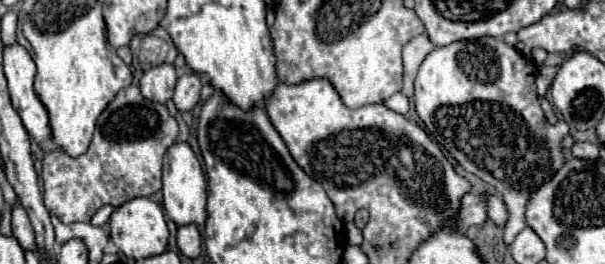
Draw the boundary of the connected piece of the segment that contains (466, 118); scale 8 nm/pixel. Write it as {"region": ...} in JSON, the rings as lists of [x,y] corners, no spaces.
{"region":[[[484,36],[476,40],[460,40],[448,46],[434,48],[424,58],[414,82],[416,112],[426,124],[426,128],[432,132],[436,142],[444,146],[464,166],[464,170],[476,174],[480,180],[490,184],[504,200],[510,212],[510,218],[504,228],[506,246],[510,246],[516,234],[526,226],[524,210],[530,194],[564,164],[562,138],[568,134],[568,126],[564,122],[558,122],[554,126],[546,122],[534,80],[536,66],[528,60],[524,62],[524,56],[514,46],[508,46],[502,38]]]}

